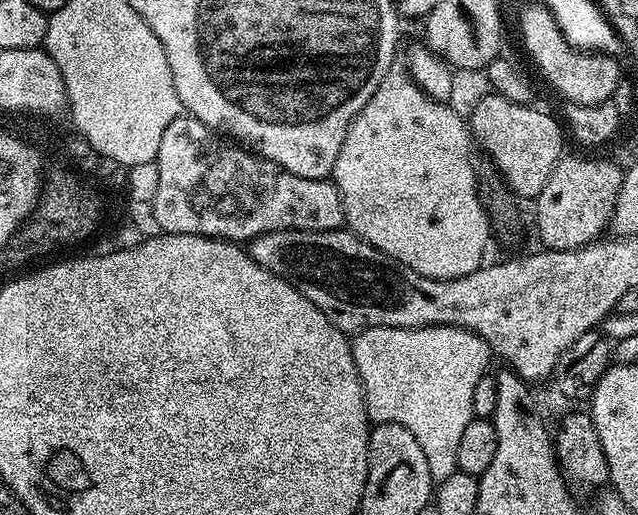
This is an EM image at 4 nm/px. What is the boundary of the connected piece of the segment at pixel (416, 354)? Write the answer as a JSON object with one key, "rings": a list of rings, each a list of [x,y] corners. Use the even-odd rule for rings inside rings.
{"rings":[[[425,325],[419,329],[372,327],[353,334],[350,350],[362,384],[367,418],[380,425],[400,423],[400,427],[408,427],[408,431],[416,435],[424,451],[424,459],[428,459],[428,471],[432,471],[435,483],[457,473],[456,454],[464,435],[464,427],[475,420],[472,394],[476,383],[487,376],[489,369],[486,368],[492,362],[490,348],[486,346],[484,339],[454,325]]]}

